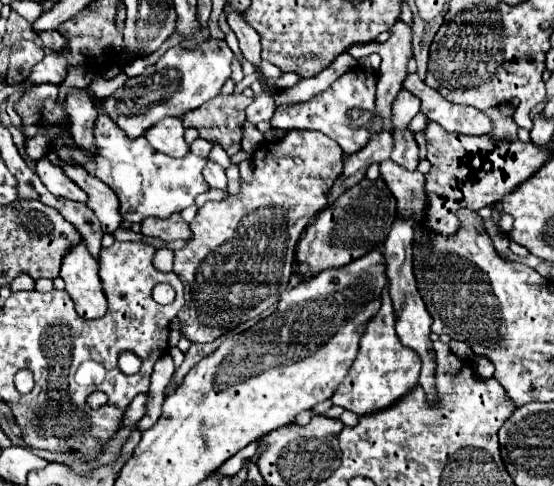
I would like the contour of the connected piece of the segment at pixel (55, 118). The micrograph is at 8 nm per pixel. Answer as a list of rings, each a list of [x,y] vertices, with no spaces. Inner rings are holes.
[[[42,84],[38,88],[32,88],[26,92],[26,96],[18,102],[16,110],[24,120],[24,138],[36,136],[40,128],[46,124],[54,124],[50,138],[56,138],[56,128],[64,122],[64,108],[56,106],[58,88],[52,84]]]

